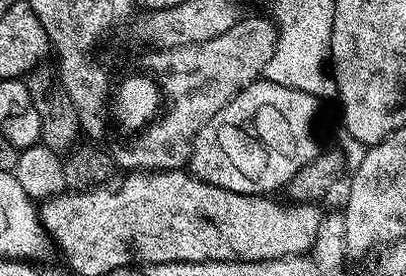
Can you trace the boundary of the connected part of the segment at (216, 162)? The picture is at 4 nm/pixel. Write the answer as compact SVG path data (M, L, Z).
M263 78L256 80L250 86L243 88L233 100L202 130L198 130L196 141L192 147L190 171L192 175L204 180L207 184L213 184L219 188L225 188L231 192L240 192L243 196L257 194L272 194L275 188L283 189L310 162L316 157L318 145L316 136L312 133L312 127L316 124L317 97L306 94L302 90L294 90L290 86L278 86L274 82Z

